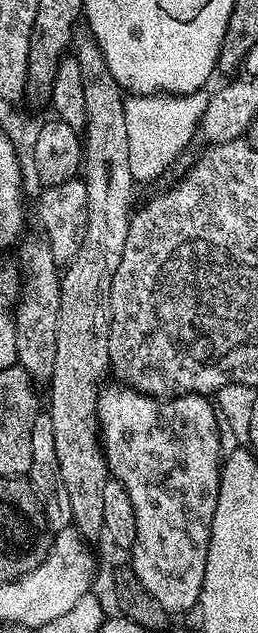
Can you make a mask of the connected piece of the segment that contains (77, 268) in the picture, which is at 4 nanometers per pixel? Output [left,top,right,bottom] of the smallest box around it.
[48,37,136,538]

